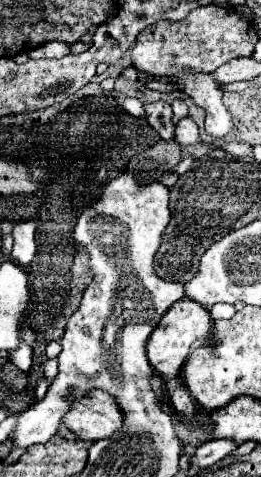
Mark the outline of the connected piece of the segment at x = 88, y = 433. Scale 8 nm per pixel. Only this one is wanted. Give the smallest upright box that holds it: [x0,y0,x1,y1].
[63,391,123,441]

